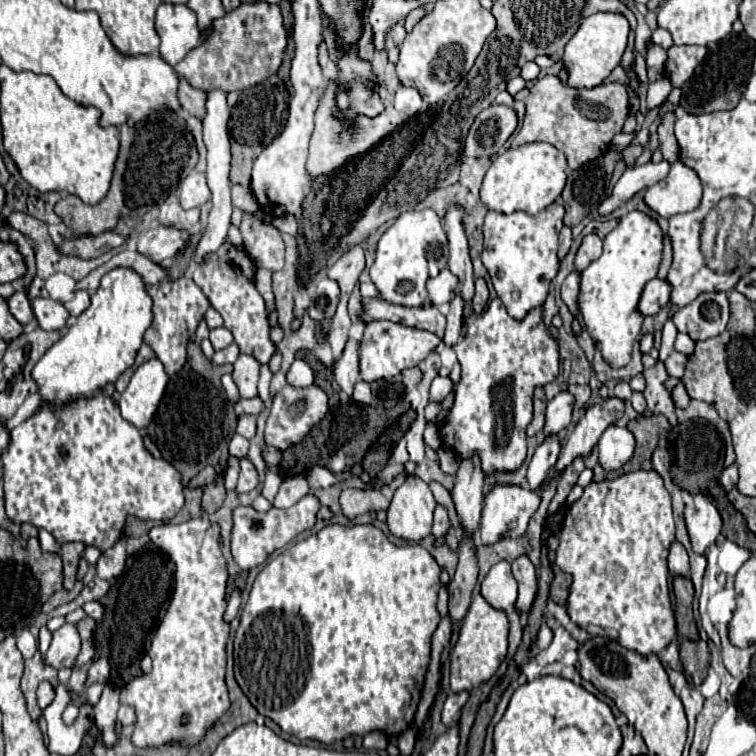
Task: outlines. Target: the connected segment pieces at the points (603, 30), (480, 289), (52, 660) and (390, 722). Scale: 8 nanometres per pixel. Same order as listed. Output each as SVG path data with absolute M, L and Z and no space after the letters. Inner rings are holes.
M596 12L588 16L578 32L570 38L564 52L564 66L568 70L568 84L572 88L594 88L620 64L628 46L630 24L618 12Z
M482 278L476 280L476 294L474 294L474 300L472 300L472 306L474 306L474 314L480 314L484 310L488 302L488 288L486 288L486 282Z
M64 624L54 632L52 644L44 660L54 668L72 668L78 652L80 652L80 634L74 624Z
M330 524L322 528L318 534L312 534L306 540L286 548L276 558L272 558L254 580L252 592L242 610L240 626L234 636L234 674L242 692L248 696L254 708L256 708L256 692L258 692L260 714L272 718L286 734L296 736L300 740L318 740L322 744L332 744L352 734L366 736L372 730L380 730L388 738L398 738L412 724L422 696L424 676L430 664L430 640L440 622L440 614L436 610L440 572L442 568L436 564L436 560L426 548L422 548L420 544L396 546L382 534L380 528L372 524L356 524L356 526Z

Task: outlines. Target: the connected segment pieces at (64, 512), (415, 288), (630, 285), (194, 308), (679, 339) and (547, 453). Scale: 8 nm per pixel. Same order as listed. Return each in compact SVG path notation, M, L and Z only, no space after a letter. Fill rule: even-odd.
M98 394L96 398L80 398L74 404L68 404L64 408L44 408L40 412L36 412L32 418L28 418L26 422L22 422L20 426L16 426L10 432L10 444L8 450L2 454L2 462L4 462L4 492L6 492L6 514L12 522L22 524L22 522L30 522L36 528L44 528L48 530L56 542L66 544L66 542L84 542L86 546L98 546L102 550L108 550L114 542L118 542L118 538L122 536L124 530L124 522L128 514L134 514L142 520L172 520L180 508L184 506L184 492L182 492L182 482L180 482L180 474L178 470L168 464L166 460L156 460L152 458L152 454L144 448L142 444L142 434L136 426L132 426L130 422L126 422L120 416L120 410L116 408L116 404L112 402L112 398ZM62 450L68 452L68 456L62 456Z
M412 210L396 218L396 222L384 232L384 236L378 242L376 248L376 260L370 266L370 278L378 288L378 298L396 306L422 306L428 300L426 292L426 280L435 277L438 274L437 259L428 255L428 246L430 244L446 244L446 232L442 228L442 222L434 210Z
M632 210L620 218L618 226L604 238L604 254L580 274L578 308L584 326L594 340L602 358L612 368L622 368L630 362L632 346L640 340L644 316L638 312L640 294L660 266L664 234L654 218L640 210Z
M178 278L174 282L160 280L158 284L148 286L148 294L154 302L152 306L154 320L144 334L144 342L156 352L156 358L164 364L166 374L172 376L184 366L188 338L192 338L192 334L196 332L196 326L204 318L204 312L210 308L210 302L190 278Z
M678 334L678 336L676 336L676 344L674 344L674 348L676 348L678 352L690 356L692 350L694 350L694 340L688 338L688 334Z
M556 436L546 438L536 448L536 452L530 460L530 466L528 466L528 476L526 476L532 490L538 490L542 486L542 482L550 476L558 454L560 454L560 438L556 438Z

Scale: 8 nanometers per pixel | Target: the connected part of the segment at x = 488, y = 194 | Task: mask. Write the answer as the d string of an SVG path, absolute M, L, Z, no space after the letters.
M532 142L518 148L508 148L492 160L488 172L484 174L480 186L480 200L488 210L494 212L514 214L516 210L522 210L530 216L536 216L540 210L556 202L556 198L566 186L566 178L566 158L552 144Z

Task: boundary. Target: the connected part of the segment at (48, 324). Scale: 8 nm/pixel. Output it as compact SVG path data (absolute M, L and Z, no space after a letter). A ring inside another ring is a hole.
M34 298L32 308L34 308L40 328L48 330L48 332L62 328L70 316L68 310L64 308L64 304L56 302L52 298Z

